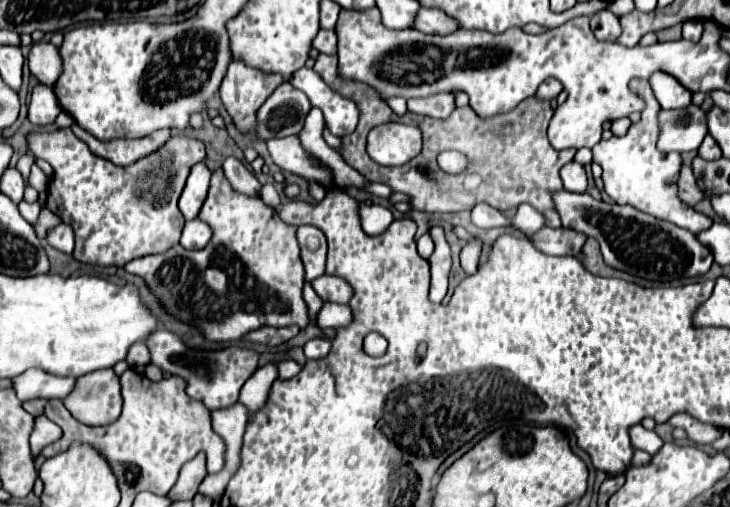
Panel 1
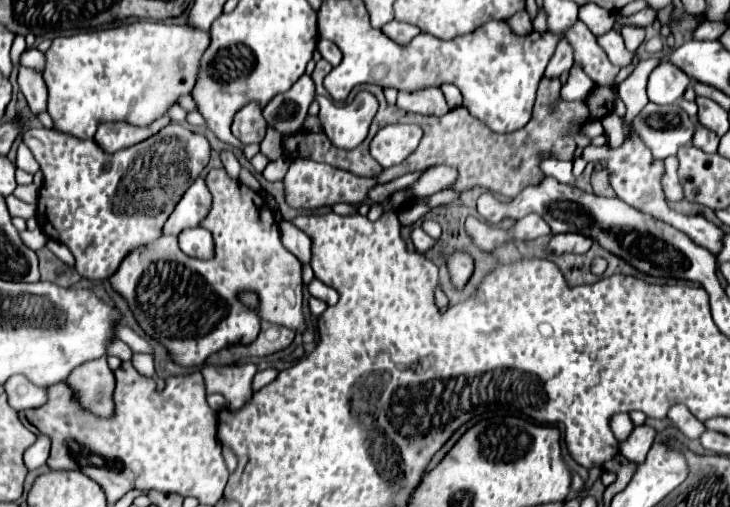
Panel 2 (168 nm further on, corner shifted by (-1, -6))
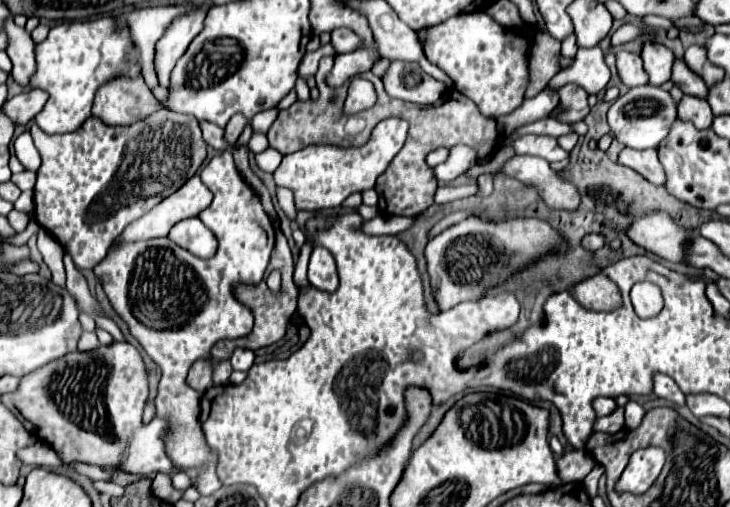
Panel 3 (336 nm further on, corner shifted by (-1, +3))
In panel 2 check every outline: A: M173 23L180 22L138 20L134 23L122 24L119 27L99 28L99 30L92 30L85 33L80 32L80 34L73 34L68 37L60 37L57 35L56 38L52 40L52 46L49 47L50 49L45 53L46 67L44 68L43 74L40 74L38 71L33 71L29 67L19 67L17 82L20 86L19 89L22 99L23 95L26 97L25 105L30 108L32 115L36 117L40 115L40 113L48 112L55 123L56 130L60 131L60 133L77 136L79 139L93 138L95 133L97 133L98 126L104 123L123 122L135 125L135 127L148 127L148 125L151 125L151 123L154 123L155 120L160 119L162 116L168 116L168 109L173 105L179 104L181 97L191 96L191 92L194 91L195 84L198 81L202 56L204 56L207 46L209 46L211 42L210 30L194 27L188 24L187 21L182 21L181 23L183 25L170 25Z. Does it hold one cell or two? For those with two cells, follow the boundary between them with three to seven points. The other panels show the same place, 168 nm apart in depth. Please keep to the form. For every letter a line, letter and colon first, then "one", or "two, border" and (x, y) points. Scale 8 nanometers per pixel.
A: two, border (43, 74), (42, 77), (47, 91), (47, 111)

